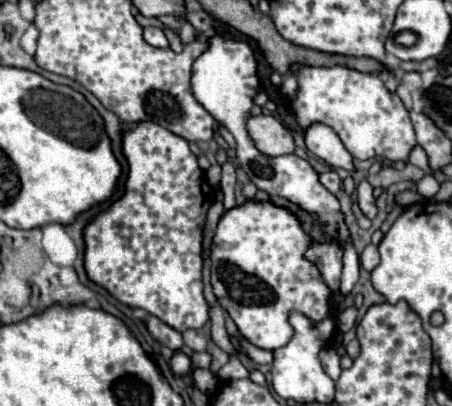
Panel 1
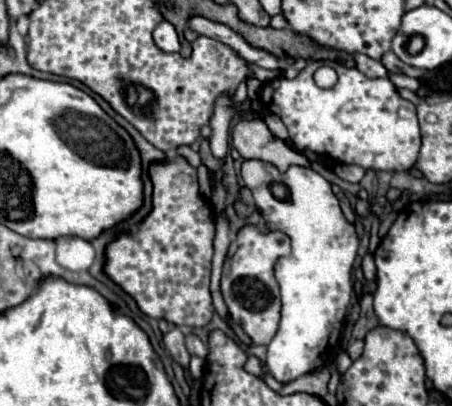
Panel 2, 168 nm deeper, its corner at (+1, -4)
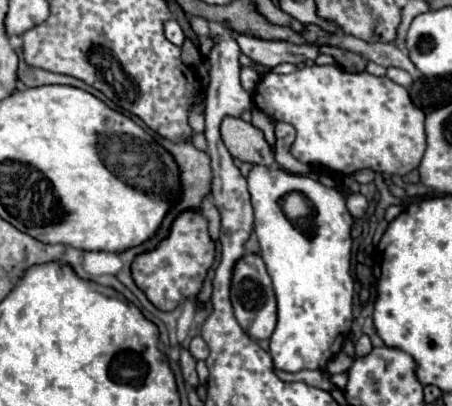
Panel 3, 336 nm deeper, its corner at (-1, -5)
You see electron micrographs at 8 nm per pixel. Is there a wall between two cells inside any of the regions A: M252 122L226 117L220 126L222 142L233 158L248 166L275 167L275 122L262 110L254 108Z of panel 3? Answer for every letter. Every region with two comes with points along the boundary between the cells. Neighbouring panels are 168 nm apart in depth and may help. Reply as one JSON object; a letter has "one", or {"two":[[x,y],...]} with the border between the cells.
{"A":{"two":[[251,124],[254,124],[261,130],[265,140],[273,149]]}}

